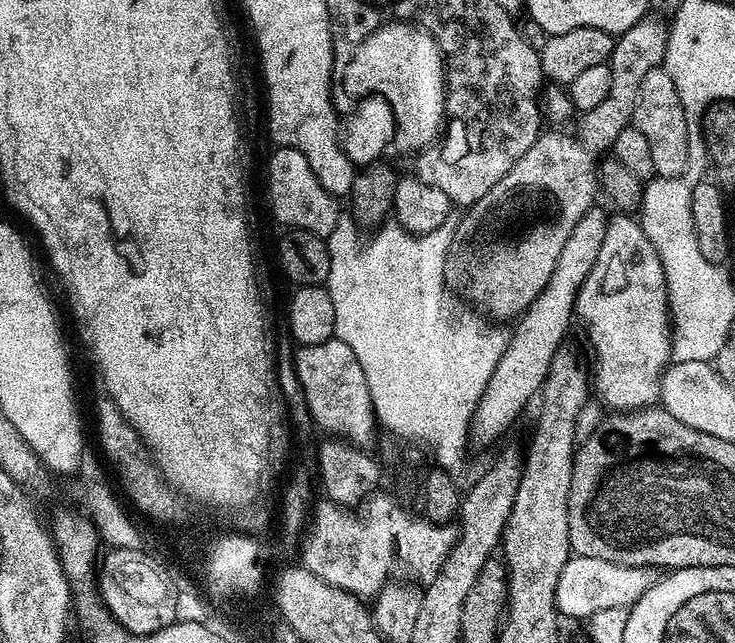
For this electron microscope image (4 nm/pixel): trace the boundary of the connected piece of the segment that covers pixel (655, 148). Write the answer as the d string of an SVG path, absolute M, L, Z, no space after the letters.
M663 67L650 70L650 74L642 78L642 90L638 90L638 102L632 119L635 128L642 130L642 134L646 134L646 142L650 142L656 176L667 178L682 174L688 161L688 123L682 102L678 102L678 90L674 90L674 81Z

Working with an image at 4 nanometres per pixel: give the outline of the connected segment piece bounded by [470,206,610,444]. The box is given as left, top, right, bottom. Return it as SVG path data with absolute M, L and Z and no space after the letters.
M593 206L574 226L570 238L566 238L566 246L562 246L562 254L558 254L558 262L554 266L554 274L550 274L550 282L538 294L528 311L519 317L520 325L516 333L511 333L508 348L502 354L486 390L476 407L472 418L470 436L473 441L488 444L502 435L520 411L532 400L532 395L539 393L544 387L544 379L548 376L550 362L561 351L564 335L568 327L574 324L576 311L576 295L586 282L590 270L594 270L594 262L598 262L598 254L602 254L602 242L606 242L609 213L604 213L600 206Z

